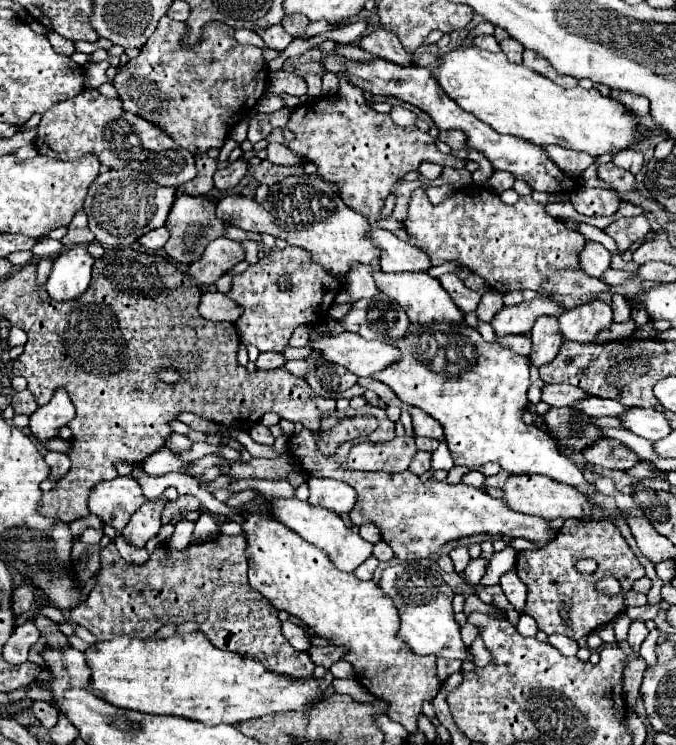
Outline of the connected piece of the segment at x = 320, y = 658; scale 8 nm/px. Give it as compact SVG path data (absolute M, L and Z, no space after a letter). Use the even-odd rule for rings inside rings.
M313 646L309 648L309 654L313 656L313 662L323 668L331 668L335 662L343 660L347 654L345 646Z

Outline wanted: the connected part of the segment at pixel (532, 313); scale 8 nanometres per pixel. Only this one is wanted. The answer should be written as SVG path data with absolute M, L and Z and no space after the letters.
M535 298L531 302L521 302L517 306L503 306L491 320L491 326L497 336L507 334L527 334L539 316L559 316L563 308L551 300Z

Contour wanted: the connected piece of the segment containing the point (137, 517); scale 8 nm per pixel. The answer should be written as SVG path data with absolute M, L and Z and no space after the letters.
M147 500L129 520L129 524L123 528L123 536L137 548L145 548L147 540L157 536L159 528L161 528L161 510L163 510L165 500L155 502L155 500Z

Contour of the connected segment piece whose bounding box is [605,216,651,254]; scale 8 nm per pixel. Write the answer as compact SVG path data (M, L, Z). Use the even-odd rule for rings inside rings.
M645 216L635 218L619 218L613 224L605 228L605 234L609 234L619 248L619 254L623 254L635 240L643 240L643 236L651 230L651 224Z

